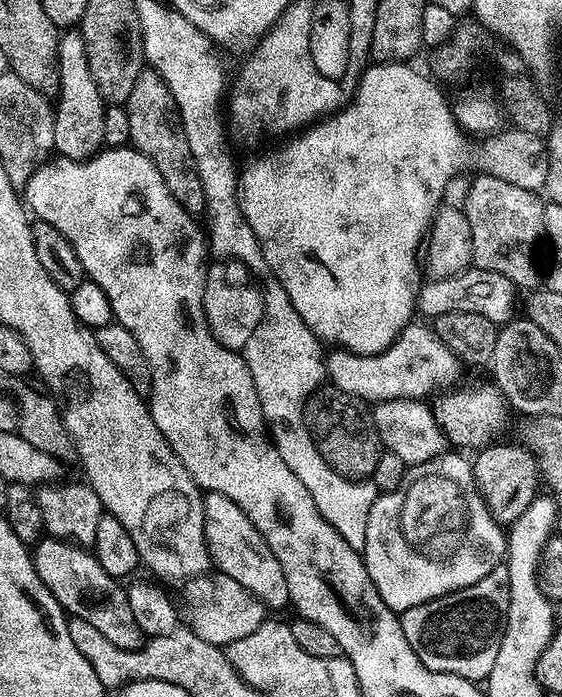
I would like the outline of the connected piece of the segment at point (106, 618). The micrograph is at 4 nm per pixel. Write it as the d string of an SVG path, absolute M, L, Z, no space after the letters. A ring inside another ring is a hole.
M44 538L35 545L32 561L38 570L38 578L46 582L50 594L69 617L86 618L118 650L138 650L145 642L144 631L138 626L130 611L127 587L117 577L106 574L89 549L66 540ZM121 584L121 585L120 585Z

